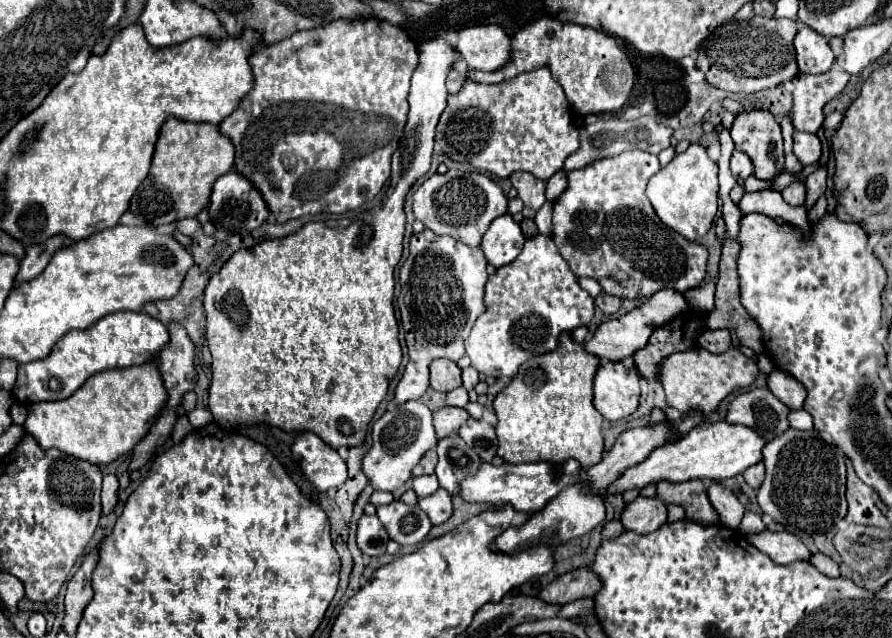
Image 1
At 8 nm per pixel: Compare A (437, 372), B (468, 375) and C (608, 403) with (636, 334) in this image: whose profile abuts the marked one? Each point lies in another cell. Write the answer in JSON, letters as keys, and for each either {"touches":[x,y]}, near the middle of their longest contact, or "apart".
{"A":"apart","B":"apart","C":{"touches":[611,359]}}

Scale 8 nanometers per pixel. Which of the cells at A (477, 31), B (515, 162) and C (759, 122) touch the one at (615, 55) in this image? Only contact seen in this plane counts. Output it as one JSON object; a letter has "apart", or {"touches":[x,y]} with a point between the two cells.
{"A":{"touches":[499,67]},"B":{"touches":[527,71]},"C":"apart"}

